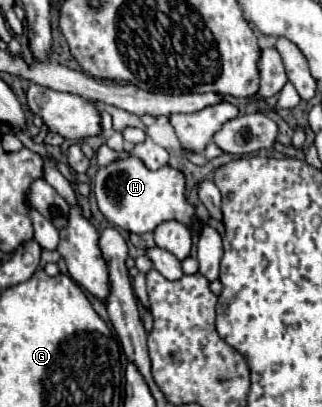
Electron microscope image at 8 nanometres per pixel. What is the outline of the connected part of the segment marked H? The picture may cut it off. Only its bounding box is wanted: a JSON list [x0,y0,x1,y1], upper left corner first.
[93,157,225,235]

